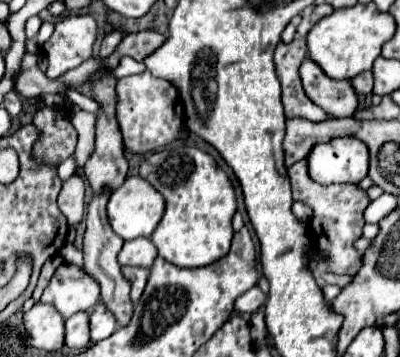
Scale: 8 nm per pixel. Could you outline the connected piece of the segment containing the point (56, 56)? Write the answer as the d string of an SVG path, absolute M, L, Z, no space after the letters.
M69 16L55 24L53 36L43 44L49 68L47 78L59 78L63 72L77 68L93 54L97 38L97 22L93 16Z

